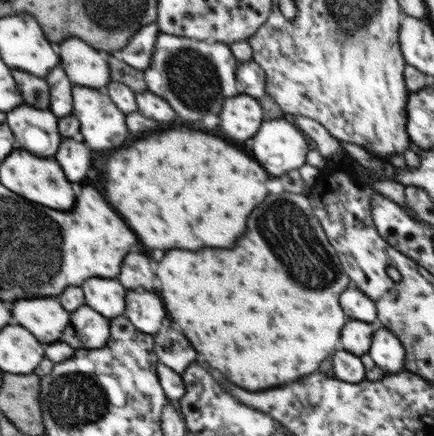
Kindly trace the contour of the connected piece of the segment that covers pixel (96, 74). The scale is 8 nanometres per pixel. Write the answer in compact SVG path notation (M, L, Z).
M66 39L60 45L60 55L64 55L64 63L60 63L66 71L66 75L70 77L72 83L82 85L82 87L104 87L111 81L111 69L98 55L96 49L92 49L90 45L86 45L80 39Z

